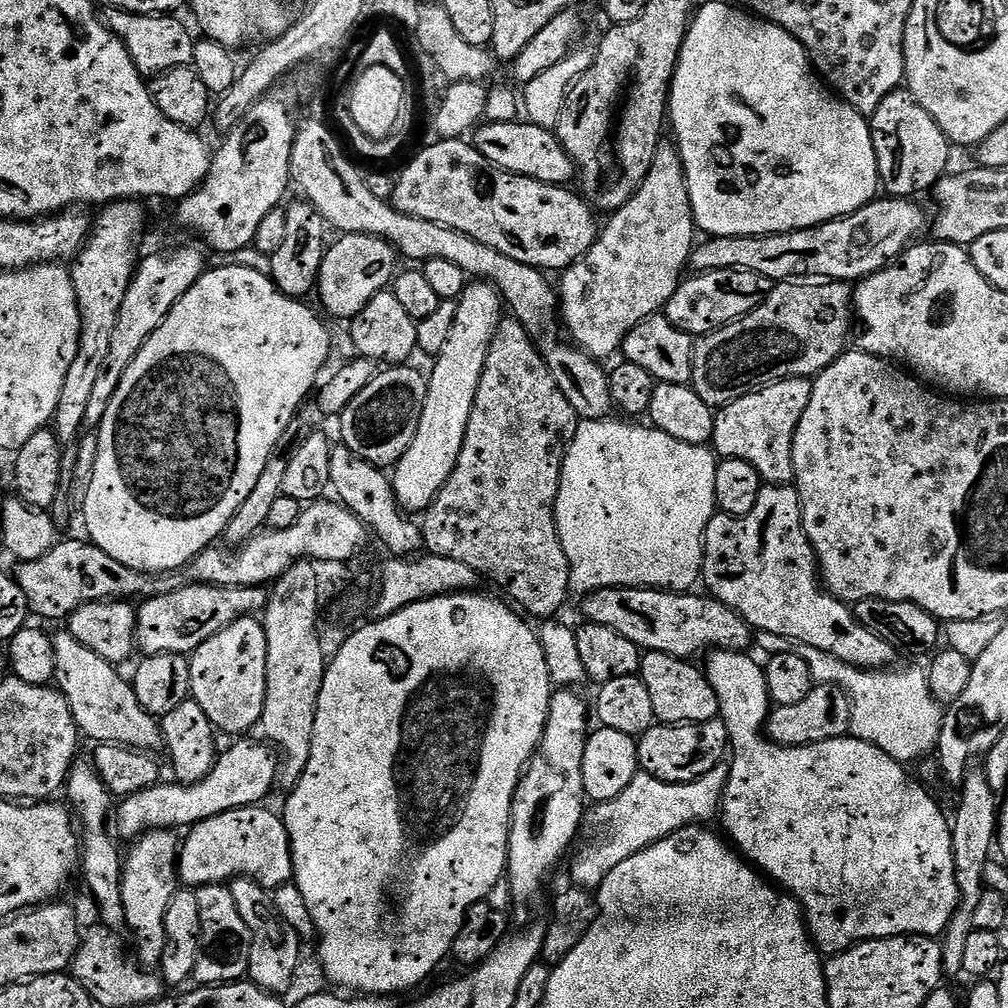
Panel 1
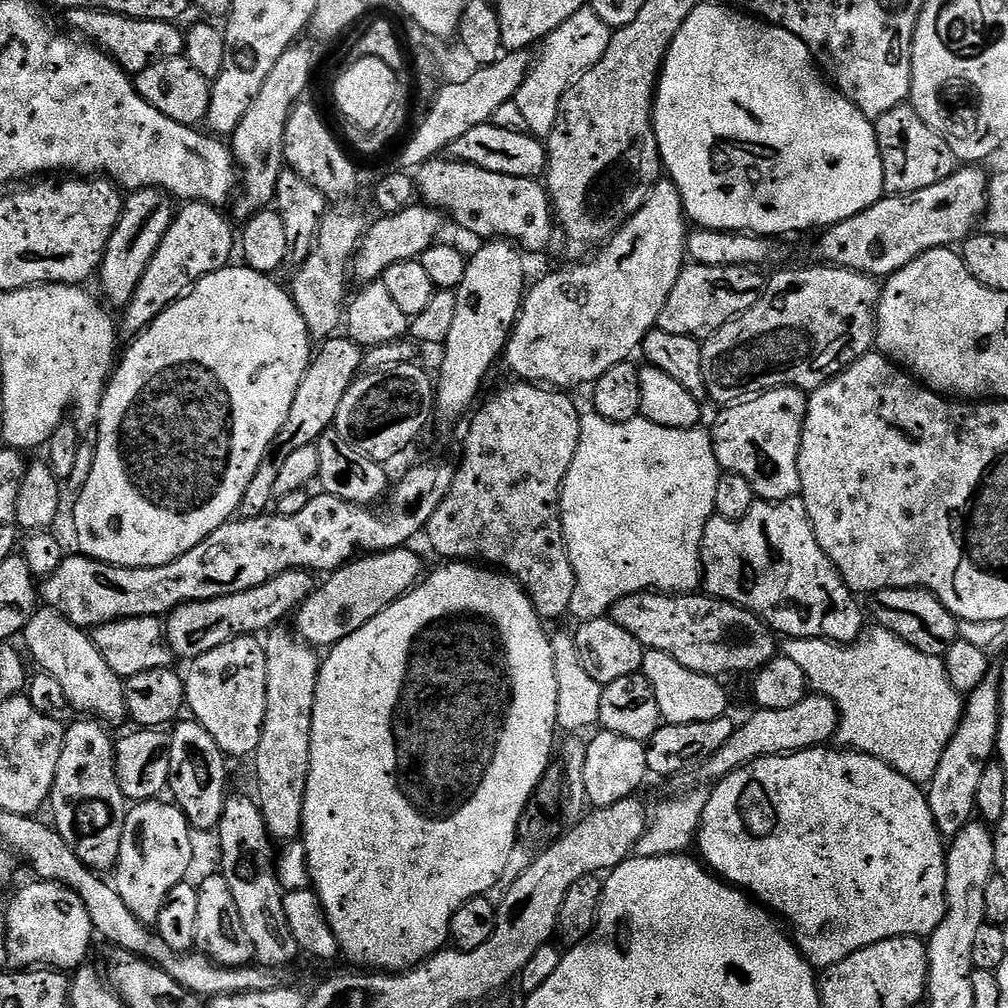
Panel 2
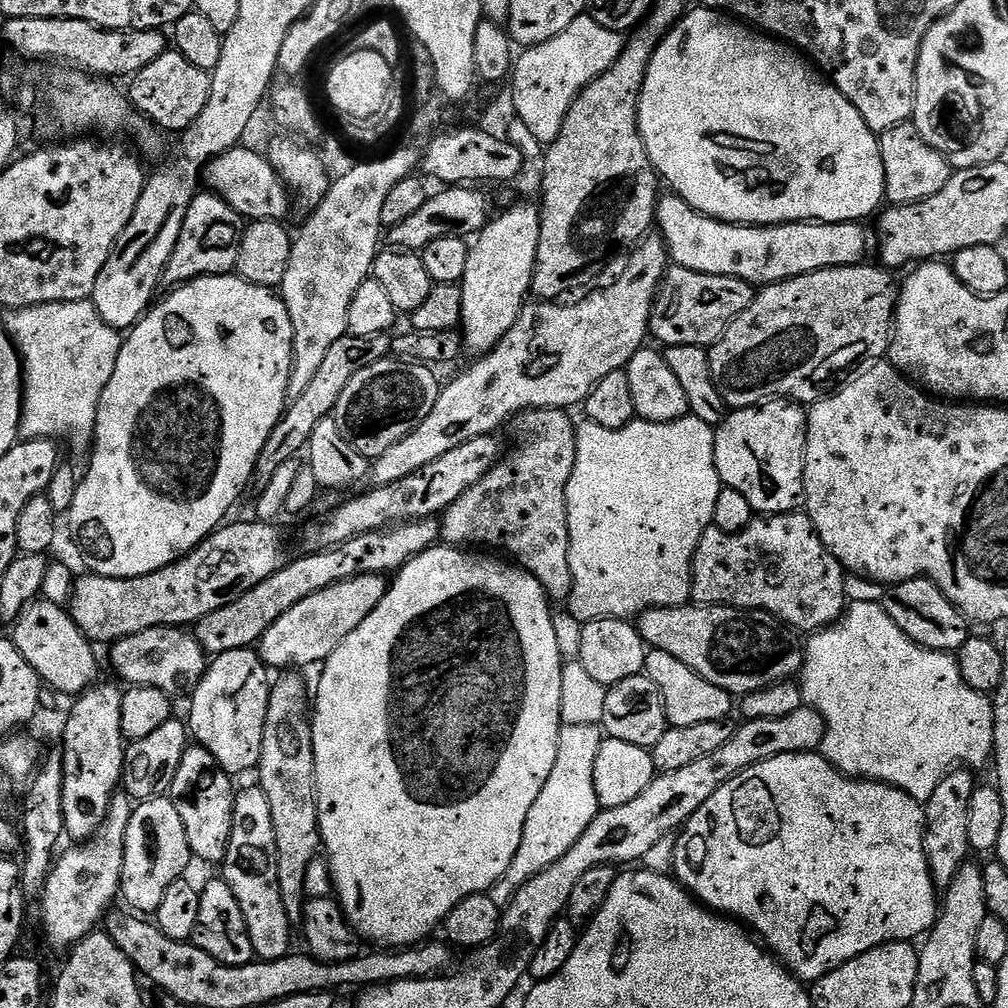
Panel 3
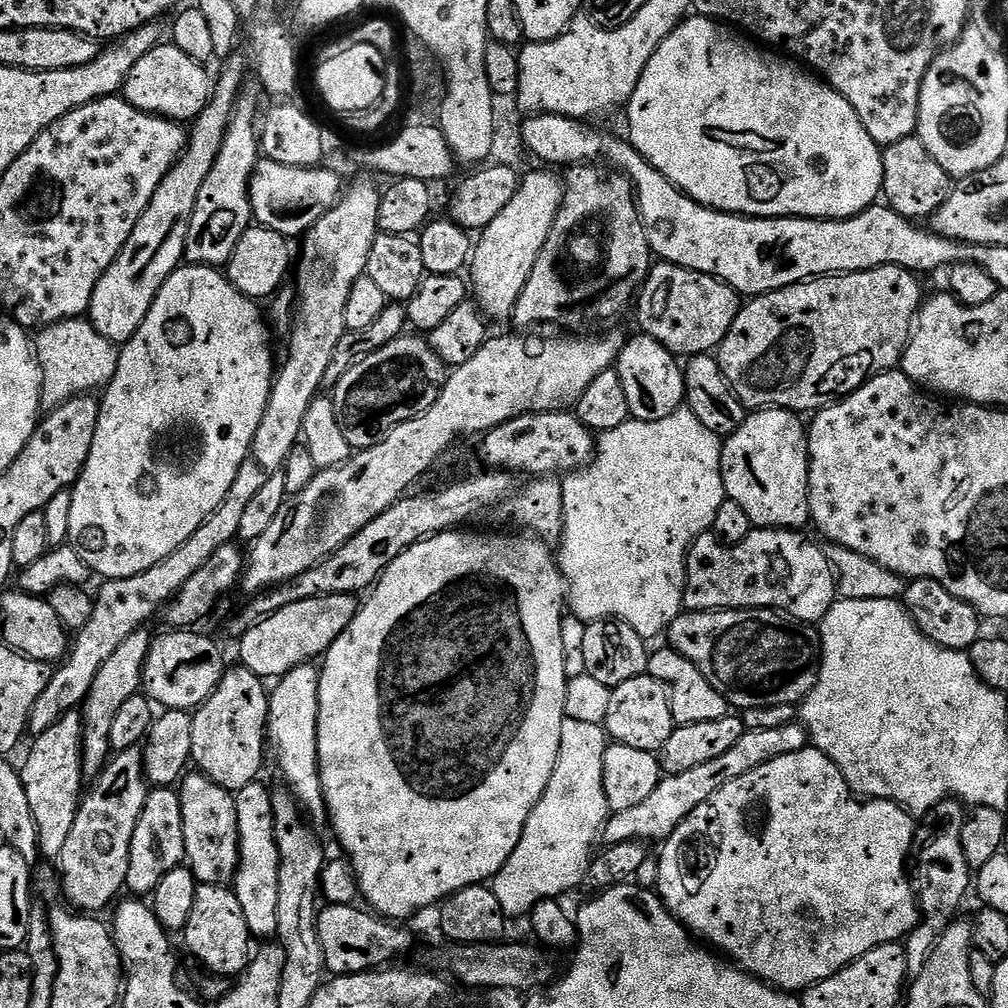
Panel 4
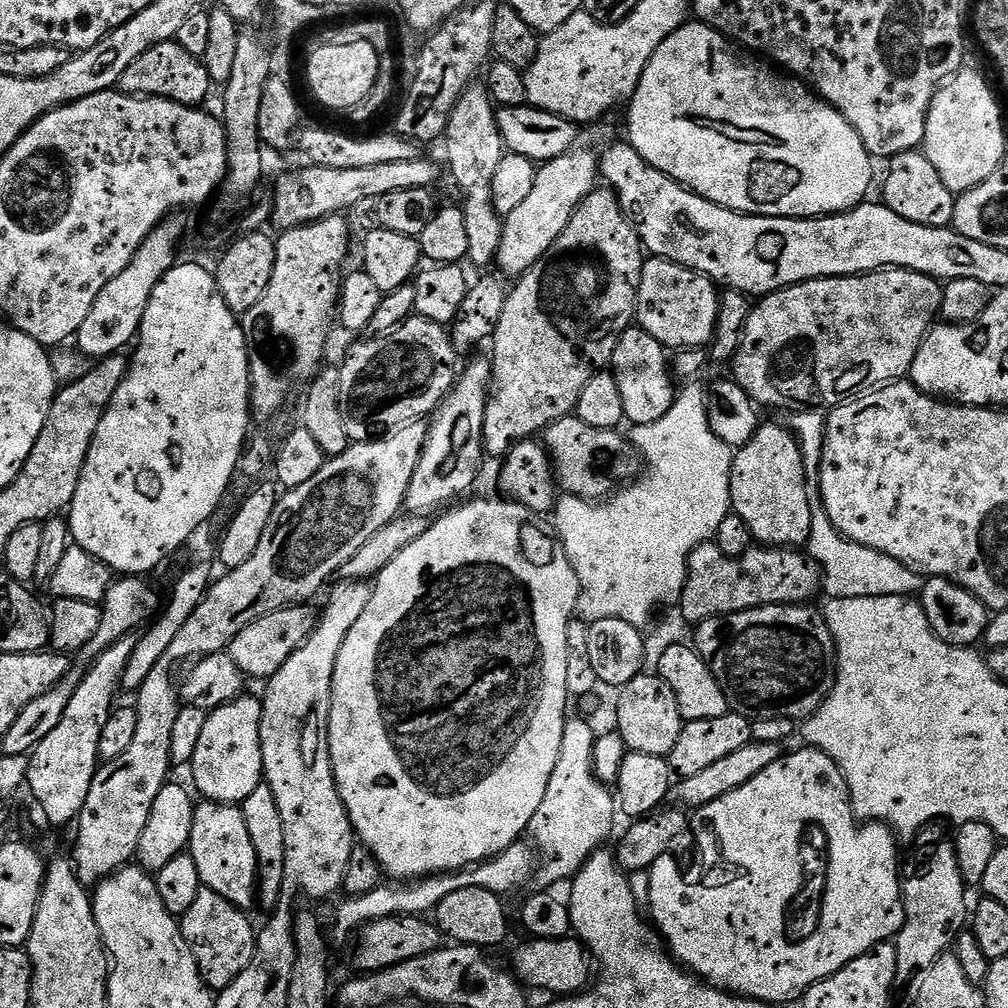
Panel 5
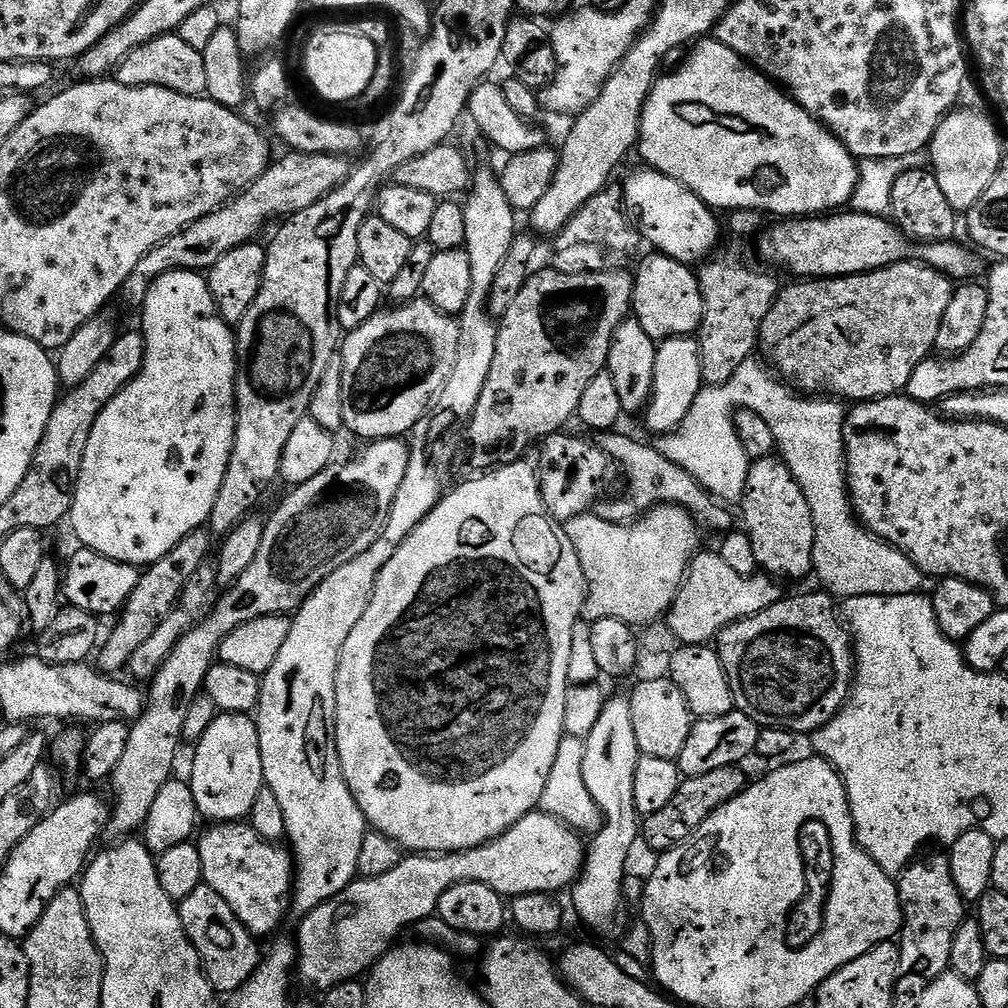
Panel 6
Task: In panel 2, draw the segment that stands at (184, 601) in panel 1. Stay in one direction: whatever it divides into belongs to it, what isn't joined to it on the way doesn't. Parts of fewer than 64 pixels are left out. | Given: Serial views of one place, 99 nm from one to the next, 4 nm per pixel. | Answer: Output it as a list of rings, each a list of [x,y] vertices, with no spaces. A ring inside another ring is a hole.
[[[291,568],[289,572],[262,582],[262,586],[254,586],[226,598],[210,598],[178,606],[166,617],[166,639],[173,657],[180,659],[181,656],[184,662],[191,662],[202,654],[210,654],[210,650],[218,650],[218,646],[226,646],[226,642],[239,636],[267,633],[287,621],[284,619],[287,616],[289,619],[303,604],[314,590],[312,580],[313,573],[302,568]]]

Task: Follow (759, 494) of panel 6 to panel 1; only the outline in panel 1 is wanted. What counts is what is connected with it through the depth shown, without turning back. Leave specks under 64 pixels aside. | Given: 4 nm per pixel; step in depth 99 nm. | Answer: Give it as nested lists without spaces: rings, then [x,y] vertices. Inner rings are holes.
[[[807,377],[786,379],[756,389],[741,399],[723,405],[715,413],[716,425],[710,441],[717,457],[750,462],[765,485],[788,484],[795,477],[794,434],[810,402],[812,380]]]

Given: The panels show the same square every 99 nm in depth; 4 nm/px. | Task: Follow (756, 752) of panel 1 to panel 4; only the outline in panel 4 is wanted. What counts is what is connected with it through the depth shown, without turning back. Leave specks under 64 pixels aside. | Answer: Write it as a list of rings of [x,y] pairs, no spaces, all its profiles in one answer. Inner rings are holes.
[[[809,746],[794,754],[782,754],[742,774],[742,778],[726,782],[722,790],[710,794],[710,798],[706,798],[706,802],[702,802],[702,806],[691,812],[677,826],[674,834],[663,841],[661,848],[664,849],[658,853],[660,869],[655,891],[668,911],[674,913],[676,919],[705,945],[711,946],[731,963],[743,968],[751,976],[757,976],[765,984],[779,988],[781,992],[800,994],[805,988],[811,988],[812,985],[838,974],[838,970],[862,958],[862,954],[874,950],[880,944],[903,941],[915,930],[916,923],[920,921],[920,905],[916,902],[916,891],[912,889],[910,879],[910,853],[916,840],[917,827],[913,813],[894,800],[857,798],[835,762],[826,758],[826,754],[822,754],[817,748]]]

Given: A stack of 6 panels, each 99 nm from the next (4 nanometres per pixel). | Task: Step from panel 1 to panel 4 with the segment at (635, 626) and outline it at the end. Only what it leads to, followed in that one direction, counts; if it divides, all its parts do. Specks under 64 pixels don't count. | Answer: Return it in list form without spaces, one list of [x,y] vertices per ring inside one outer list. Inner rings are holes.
[[[721,608],[719,612],[680,613],[668,627],[667,643],[682,658],[694,662],[698,670],[728,699],[733,709],[761,708],[762,706],[786,706],[803,704],[810,690],[818,682],[820,673],[820,630],[811,624],[789,617],[770,608]]]

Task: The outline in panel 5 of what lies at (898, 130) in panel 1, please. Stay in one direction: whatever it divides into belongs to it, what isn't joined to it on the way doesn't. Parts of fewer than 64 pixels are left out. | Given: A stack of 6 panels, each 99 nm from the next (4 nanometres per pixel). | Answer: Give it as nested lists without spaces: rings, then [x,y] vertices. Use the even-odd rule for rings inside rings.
[[[923,151],[903,152],[891,157],[887,164],[882,200],[890,210],[894,210],[894,214],[906,218],[906,222],[918,222],[918,226],[946,228],[951,225],[956,196],[946,186],[946,182],[942,182],[938,170],[934,170],[930,158],[926,158]]]

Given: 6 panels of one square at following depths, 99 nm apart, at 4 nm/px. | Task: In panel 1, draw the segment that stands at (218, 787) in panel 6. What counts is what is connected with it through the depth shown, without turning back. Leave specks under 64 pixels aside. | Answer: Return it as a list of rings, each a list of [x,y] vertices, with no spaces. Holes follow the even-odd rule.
[[[256,616],[235,620],[190,656],[191,699],[206,710],[212,727],[240,738],[259,725],[266,702],[266,630]]]

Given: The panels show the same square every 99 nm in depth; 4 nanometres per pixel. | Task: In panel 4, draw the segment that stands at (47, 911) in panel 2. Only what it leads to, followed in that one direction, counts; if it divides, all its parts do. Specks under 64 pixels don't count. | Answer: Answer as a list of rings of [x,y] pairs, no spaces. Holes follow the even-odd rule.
[[[135,747],[115,753],[83,793],[74,827],[66,837],[66,847],[58,861],[64,875],[62,896],[73,909],[84,914],[100,914],[121,895],[120,891],[125,891],[130,870],[130,842],[134,842],[134,826],[138,826],[138,818],[142,818],[149,791],[149,782],[144,777],[144,753]]]

